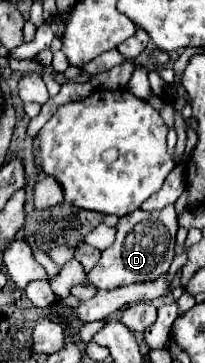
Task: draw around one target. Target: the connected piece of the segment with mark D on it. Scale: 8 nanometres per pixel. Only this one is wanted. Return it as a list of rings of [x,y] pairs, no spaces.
[[[174,205],[164,207],[162,211],[134,211],[132,215],[126,215],[118,221],[116,225],[116,241],[102,251],[100,261],[96,263],[96,269],[89,273],[83,271],[82,265],[72,259],[60,269],[58,277],[50,279],[50,285],[58,297],[68,297],[68,291],[72,285],[84,285],[84,281],[90,281],[98,289],[112,291],[114,287],[124,287],[132,283],[144,283],[144,281],[154,281],[160,275],[168,273],[168,267],[174,257],[174,247],[176,247],[176,211]]]

